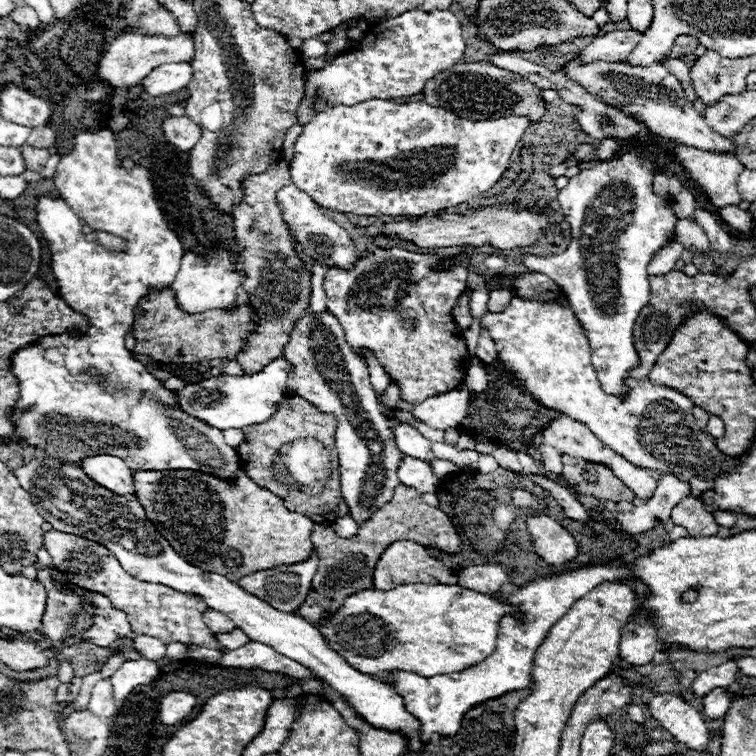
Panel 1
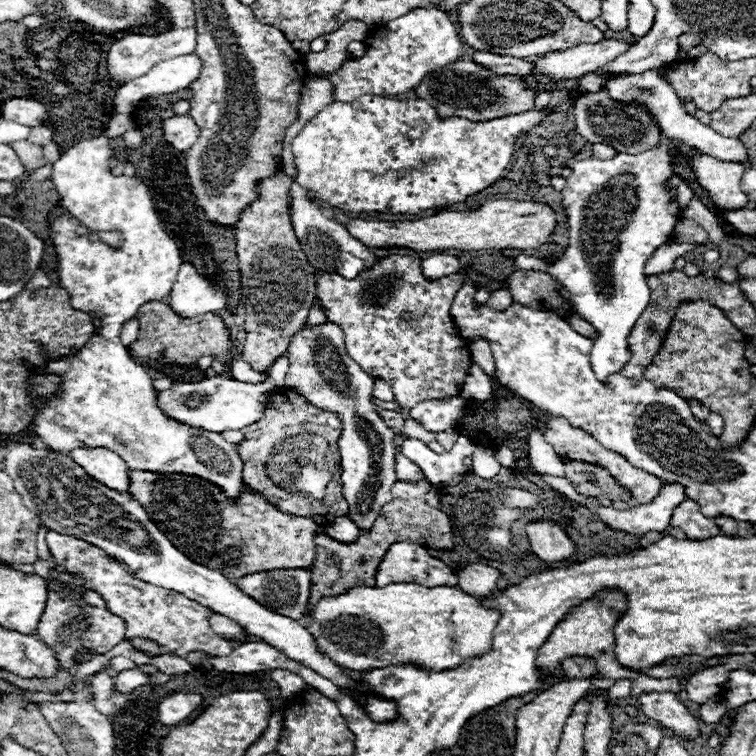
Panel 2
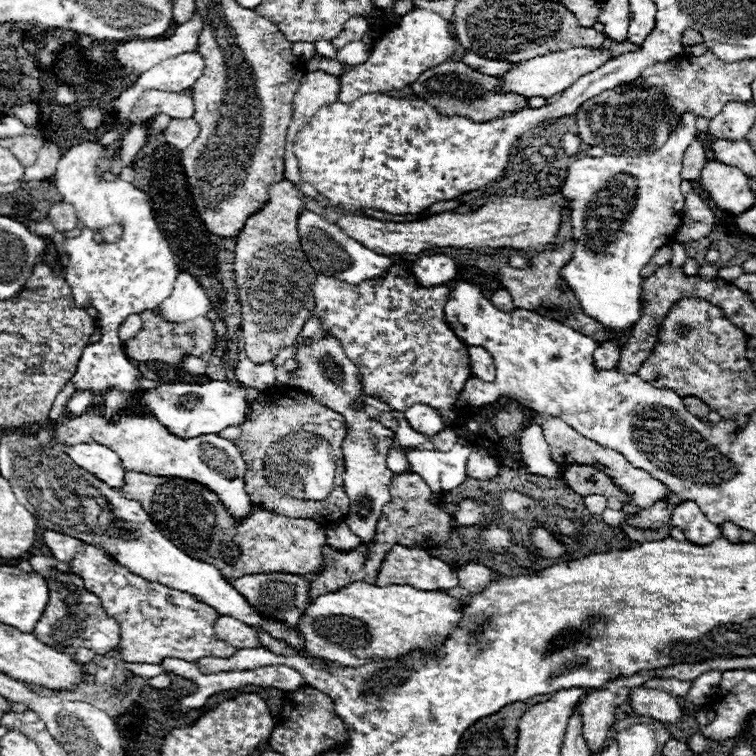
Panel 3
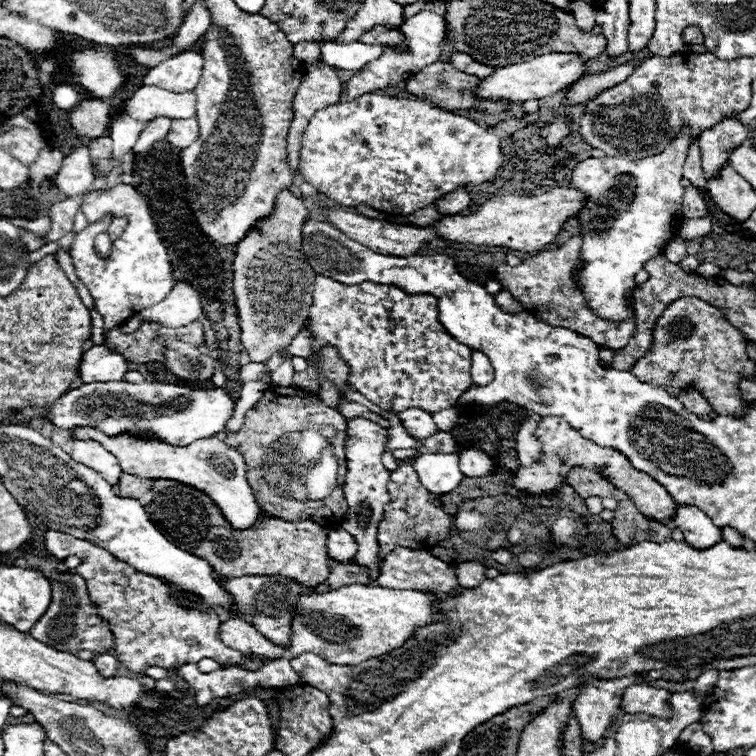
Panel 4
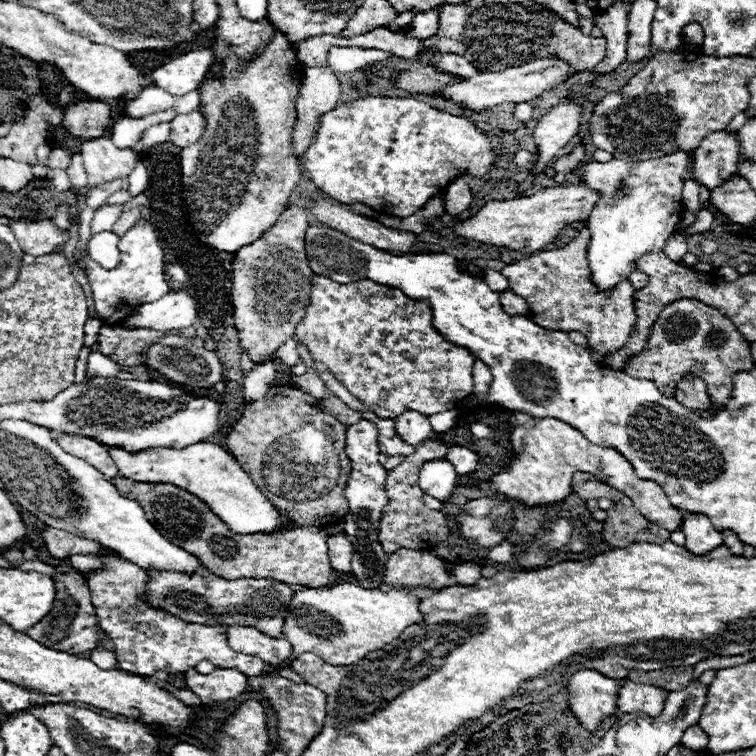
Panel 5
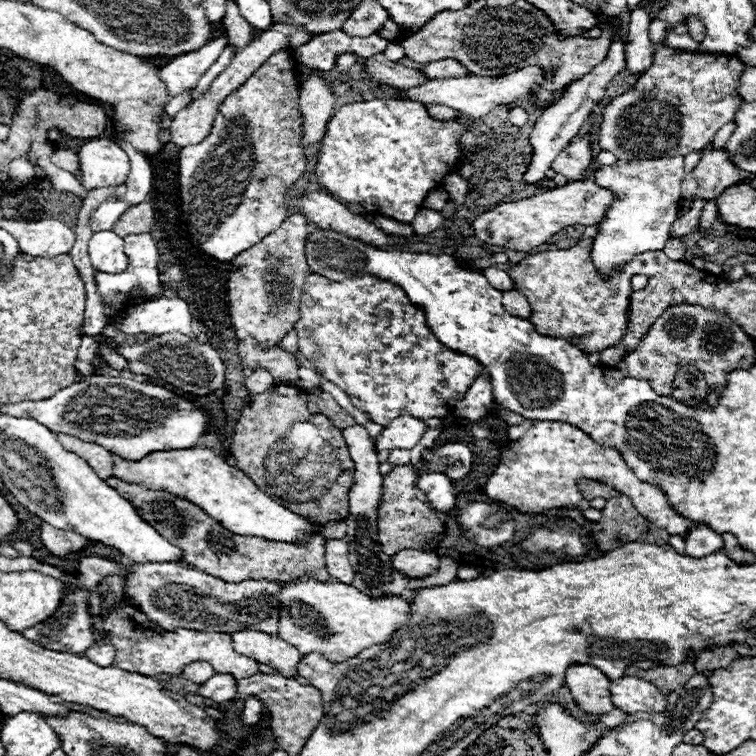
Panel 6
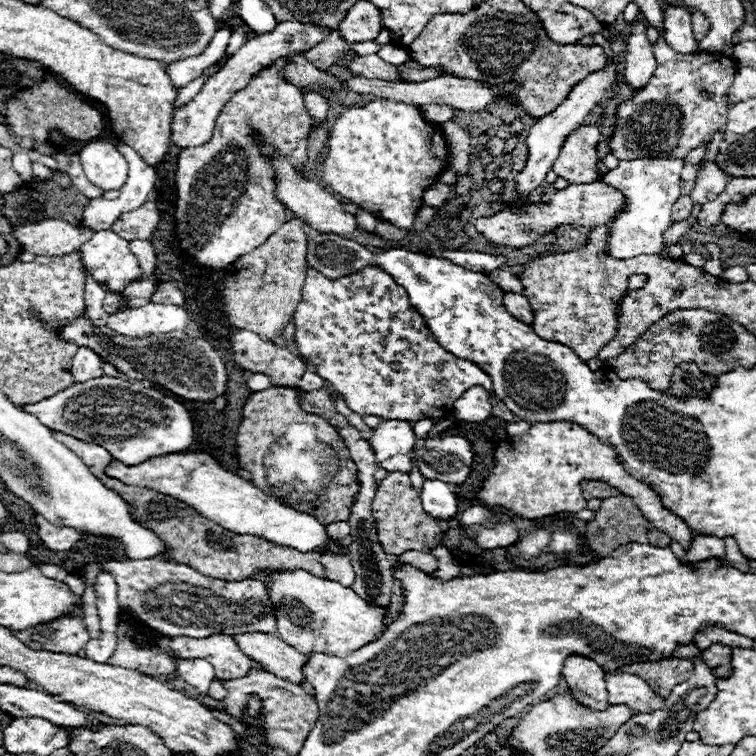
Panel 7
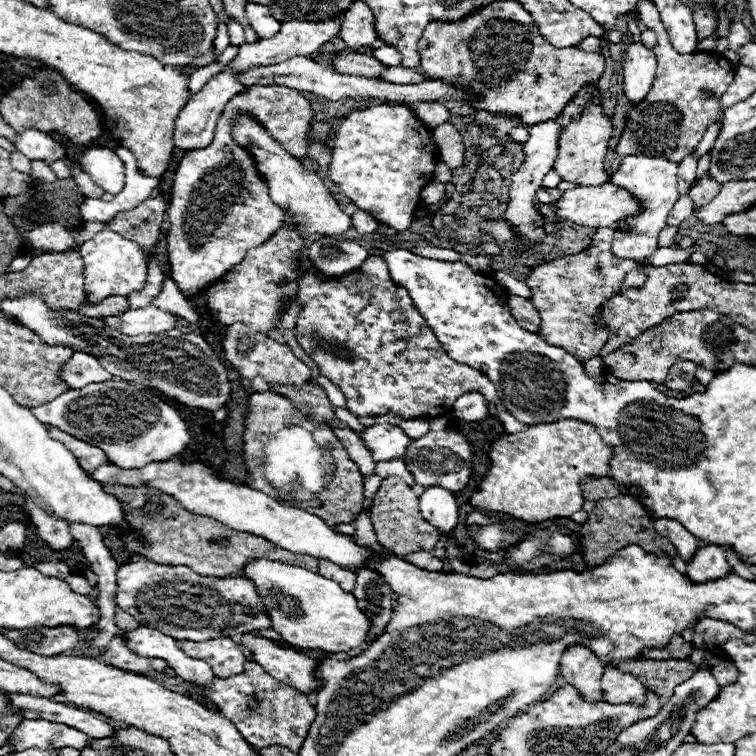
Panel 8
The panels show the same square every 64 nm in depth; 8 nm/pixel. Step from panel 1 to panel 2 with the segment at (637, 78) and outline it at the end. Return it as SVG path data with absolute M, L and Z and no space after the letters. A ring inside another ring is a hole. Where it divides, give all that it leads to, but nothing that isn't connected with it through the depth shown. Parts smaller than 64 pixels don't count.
M658 68L646 70L642 74L612 74L606 78L604 88L602 88L612 100L620 100L626 104L640 104L644 106L650 116L654 118L656 124L660 124L658 128L662 130L664 138L674 138L684 142L690 148L696 148L698 152L704 154L712 154L720 160L738 160L742 164L746 164L746 150L744 144L738 138L724 138L718 132L714 132L710 126L702 124L696 116L690 116L686 112L684 102L680 100L680 96L676 94L676 90L672 88L672 84L660 74Z

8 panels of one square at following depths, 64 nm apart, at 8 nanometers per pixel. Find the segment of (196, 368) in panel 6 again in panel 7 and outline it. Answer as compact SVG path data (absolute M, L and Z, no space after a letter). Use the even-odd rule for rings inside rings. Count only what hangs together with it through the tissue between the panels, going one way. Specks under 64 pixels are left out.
M78 318L62 330L62 336L76 342L78 346L90 346L104 360L112 360L116 370L124 372L128 378L156 382L184 400L214 400L216 396L226 392L226 366L218 352L206 340L190 338L184 332L126 338L110 330L108 326L96 328L86 318Z

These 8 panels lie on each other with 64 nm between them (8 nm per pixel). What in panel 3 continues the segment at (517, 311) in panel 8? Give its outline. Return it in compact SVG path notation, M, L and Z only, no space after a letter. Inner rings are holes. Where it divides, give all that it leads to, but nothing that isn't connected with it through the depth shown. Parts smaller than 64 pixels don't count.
M496 290L496 292L492 294L490 302L492 302L496 308L500 308L502 312L508 312L508 310L516 308L514 302L512 302L512 296L510 296L506 290Z

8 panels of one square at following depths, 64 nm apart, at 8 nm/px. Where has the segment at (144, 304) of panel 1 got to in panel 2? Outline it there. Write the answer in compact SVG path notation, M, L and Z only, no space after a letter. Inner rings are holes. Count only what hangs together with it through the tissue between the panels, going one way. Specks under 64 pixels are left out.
M152 300L140 306L136 318L140 322L140 332L136 342L128 348L132 356L154 358L166 364L194 364L200 356L212 356L212 358L224 356L234 346L230 338L230 330L226 328L224 320L214 312L196 318L182 318L170 308L166 300Z

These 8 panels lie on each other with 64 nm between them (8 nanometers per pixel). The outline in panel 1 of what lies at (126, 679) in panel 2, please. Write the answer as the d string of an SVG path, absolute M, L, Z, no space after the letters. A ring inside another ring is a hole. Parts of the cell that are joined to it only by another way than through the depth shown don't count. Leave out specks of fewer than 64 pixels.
M146 658L142 660L126 660L112 676L112 696L116 702L122 702L136 686L150 684L158 676L158 664Z

